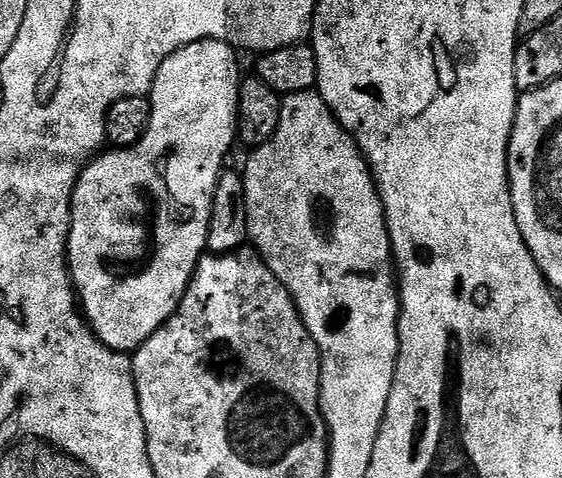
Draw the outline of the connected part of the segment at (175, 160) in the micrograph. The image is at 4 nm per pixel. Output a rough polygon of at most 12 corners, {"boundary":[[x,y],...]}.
{"boundary":[[236,49],[161,62],[151,121],[71,194],[95,337],[175,313],[239,131]]}

